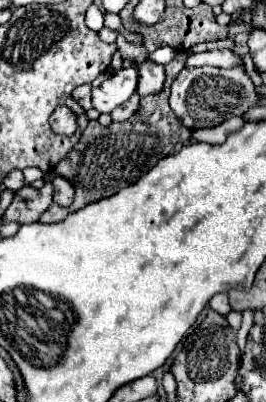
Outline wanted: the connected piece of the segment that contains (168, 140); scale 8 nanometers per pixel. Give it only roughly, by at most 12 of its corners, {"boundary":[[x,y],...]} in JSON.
{"boundary":[[189,54],[125,122],[91,120],[53,170],[75,186],[71,212],[135,184],[191,130],[169,108]]}

